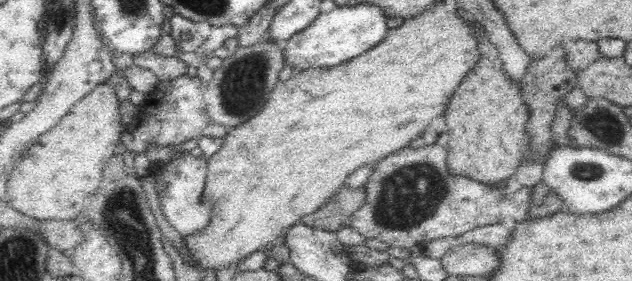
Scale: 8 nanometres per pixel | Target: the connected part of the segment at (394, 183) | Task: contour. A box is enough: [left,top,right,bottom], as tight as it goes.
[350,144,534,253]

